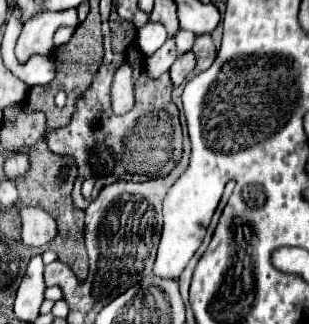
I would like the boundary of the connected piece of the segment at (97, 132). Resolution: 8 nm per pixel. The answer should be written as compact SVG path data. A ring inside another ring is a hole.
M131 46L123 54L105 50L103 64L89 86L89 90L77 100L77 108L67 126L49 132L49 148L55 154L69 154L75 158L79 168L79 178L75 182L75 192L81 186L81 172L131 172L133 182L151 180L167 176L183 154L183 134L179 122L179 110L171 100L171 78L169 72L161 78L147 78L147 68L143 66L143 52ZM119 64L131 64L135 78L135 106L123 116L111 112L111 74Z

